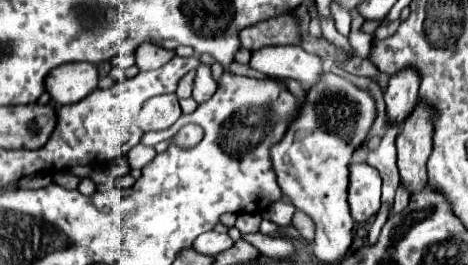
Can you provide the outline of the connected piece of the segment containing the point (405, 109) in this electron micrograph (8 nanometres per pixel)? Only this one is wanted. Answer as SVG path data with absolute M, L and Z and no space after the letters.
M404 67L390 77L384 99L386 99L388 119L392 119L392 123L402 123L406 115L414 109L418 101L418 85L420 85L420 75L414 67Z

